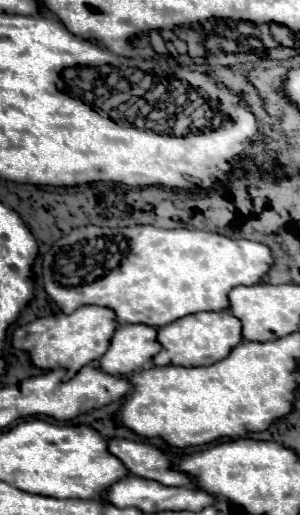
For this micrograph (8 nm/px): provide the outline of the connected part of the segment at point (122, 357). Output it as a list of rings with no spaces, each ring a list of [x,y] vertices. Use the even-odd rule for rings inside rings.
[[[143,324],[117,326],[107,352],[95,362],[95,366],[111,376],[129,376],[151,364],[151,358],[159,352],[155,340],[157,330]]]

